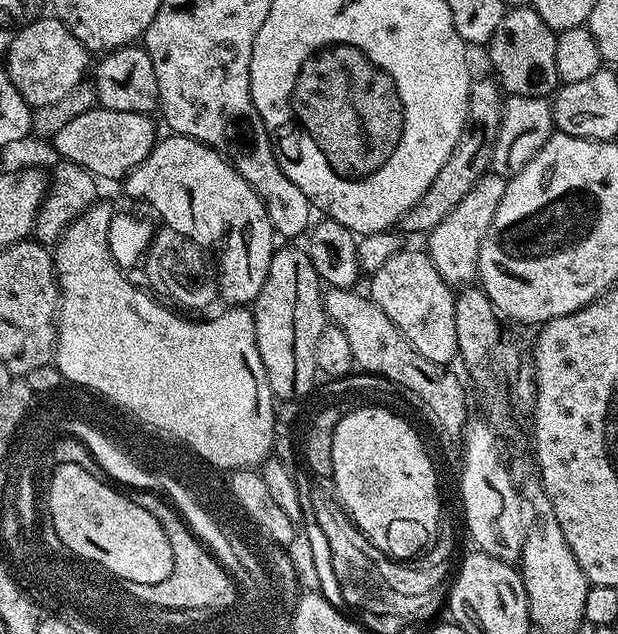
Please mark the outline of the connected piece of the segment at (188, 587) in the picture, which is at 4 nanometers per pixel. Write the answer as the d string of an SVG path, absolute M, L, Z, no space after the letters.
M139 495L138 501L144 503L148 511L156 511L156 519L164 523L164 531L168 531L168 536L172 538L172 548L176 551L176 555L172 558L170 577L166 577L166 581L137 585L136 595L144 595L145 600L155 600L159 604L171 604L174 609L187 609L190 613L205 604L229 603L234 592L233 581L225 579L225 574L220 574L216 564L208 559L208 549L196 547L196 543L192 542L192 532L183 517L150 495Z

